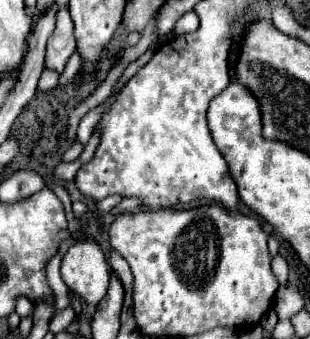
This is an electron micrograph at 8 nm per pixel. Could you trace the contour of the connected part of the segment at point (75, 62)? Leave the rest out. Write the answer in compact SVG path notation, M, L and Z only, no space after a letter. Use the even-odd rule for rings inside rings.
M75 52L68 63L66 64L64 73L59 77L60 83L58 85L66 85L70 79L80 70L82 63L82 57L78 52Z

